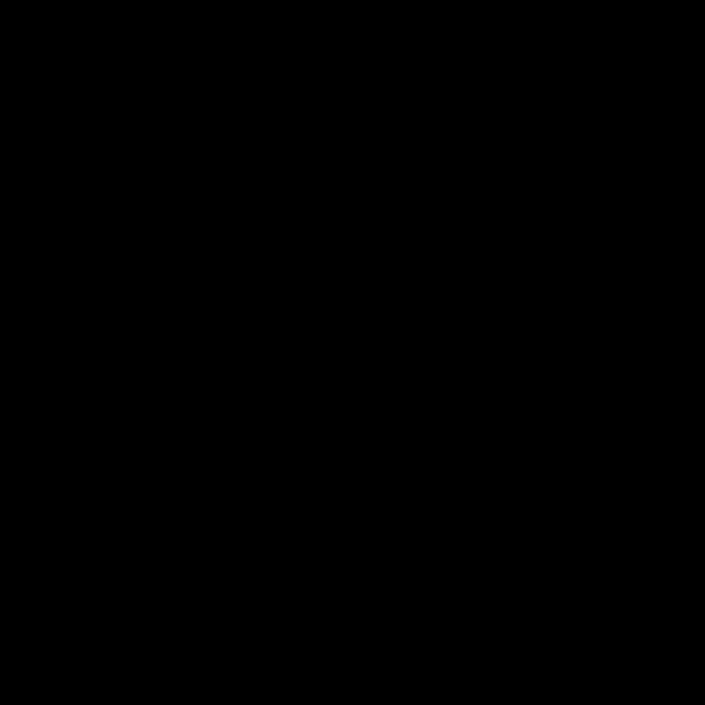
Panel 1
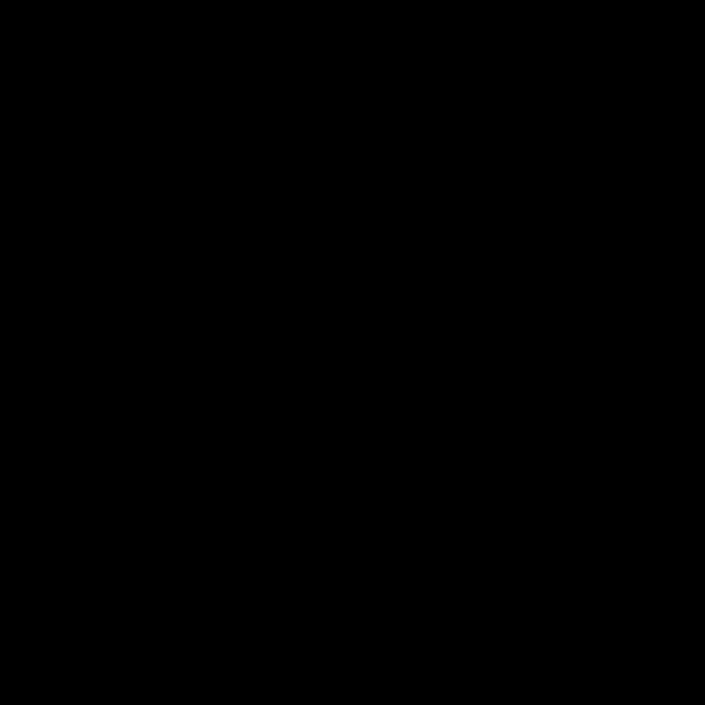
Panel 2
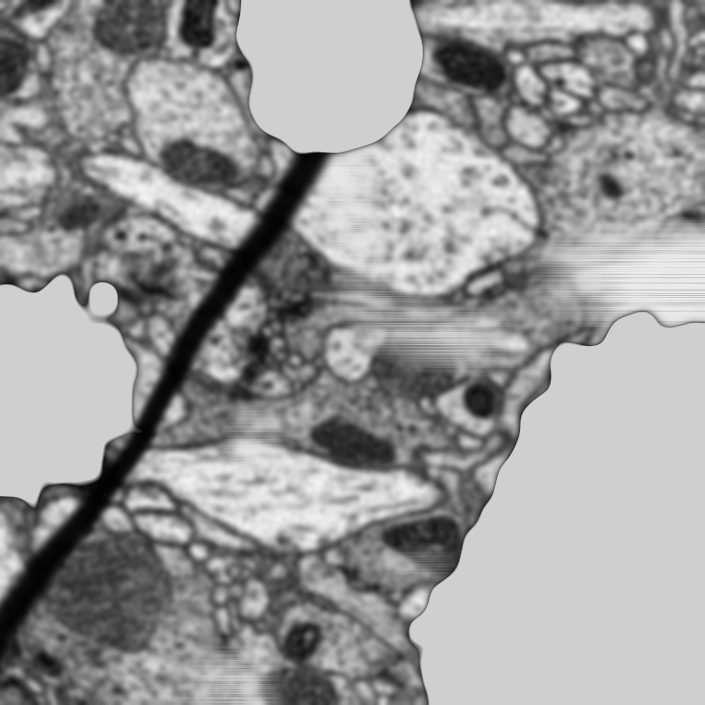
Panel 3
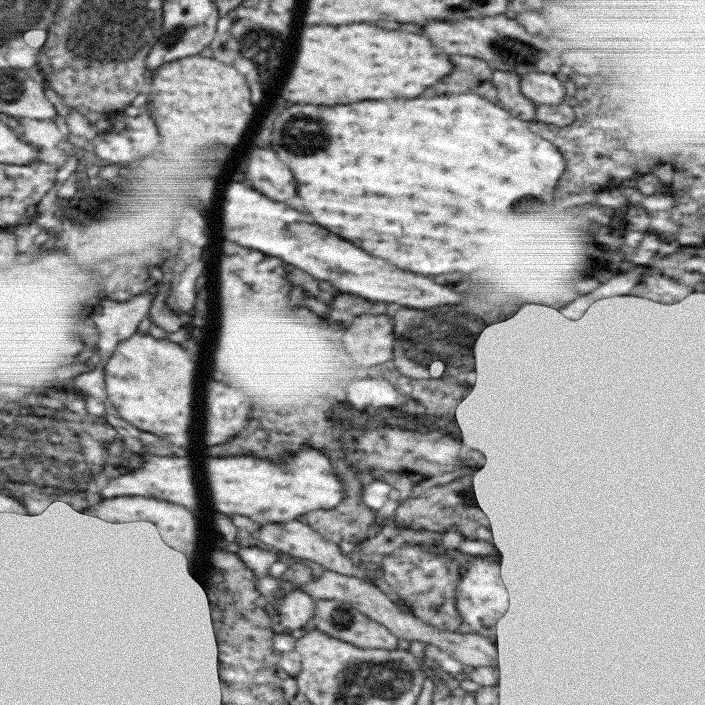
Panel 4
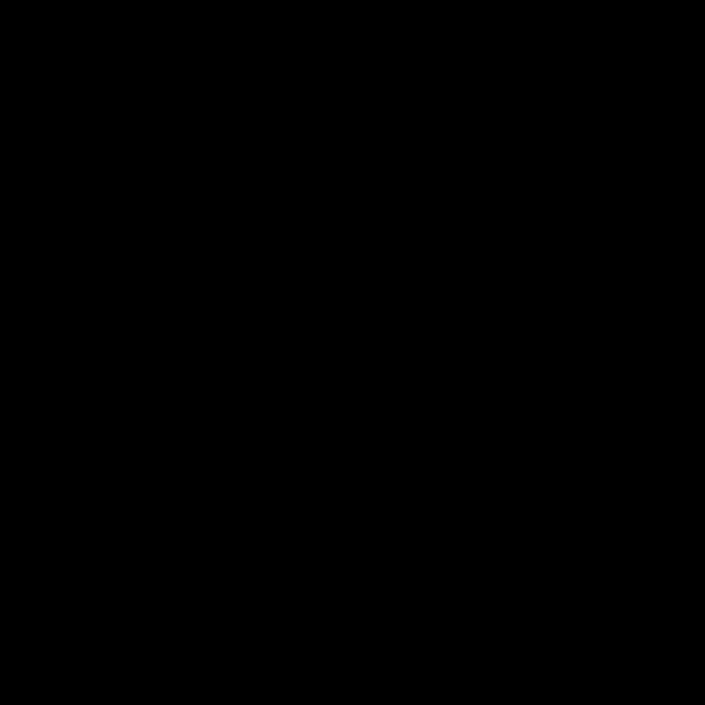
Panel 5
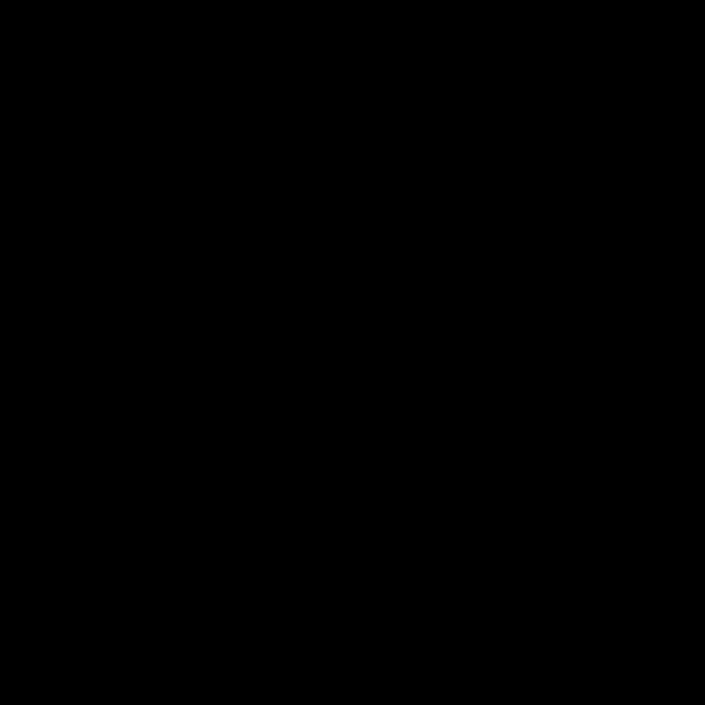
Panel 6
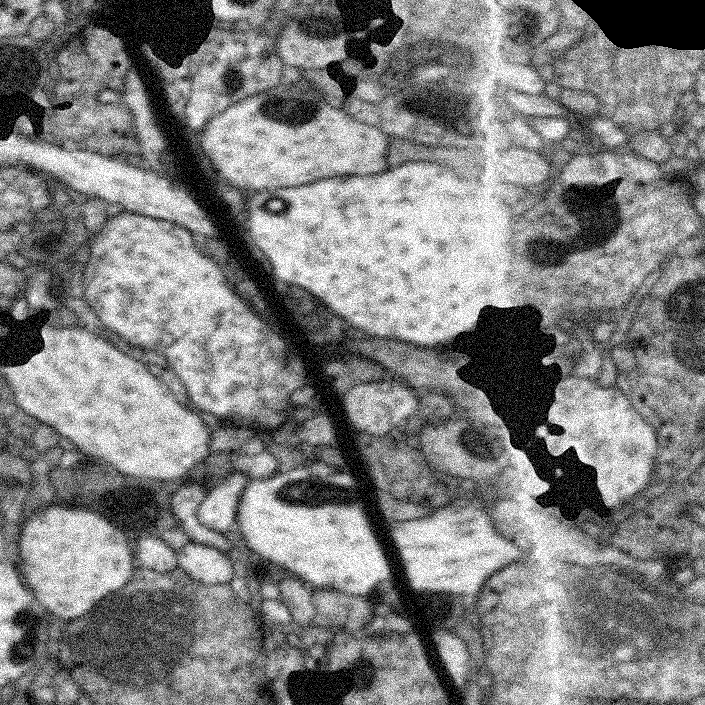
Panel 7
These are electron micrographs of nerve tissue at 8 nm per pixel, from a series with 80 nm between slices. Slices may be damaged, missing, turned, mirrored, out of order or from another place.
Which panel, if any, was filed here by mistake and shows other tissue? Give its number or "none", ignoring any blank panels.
none

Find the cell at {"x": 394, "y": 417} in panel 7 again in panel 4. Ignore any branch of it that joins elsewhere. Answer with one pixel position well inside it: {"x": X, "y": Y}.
{"x": 369, "y": 340}

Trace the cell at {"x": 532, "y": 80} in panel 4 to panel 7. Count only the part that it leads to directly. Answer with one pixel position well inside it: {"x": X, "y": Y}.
{"x": 521, "y": 167}

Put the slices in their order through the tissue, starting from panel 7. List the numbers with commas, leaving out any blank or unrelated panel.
7, 3, 4

